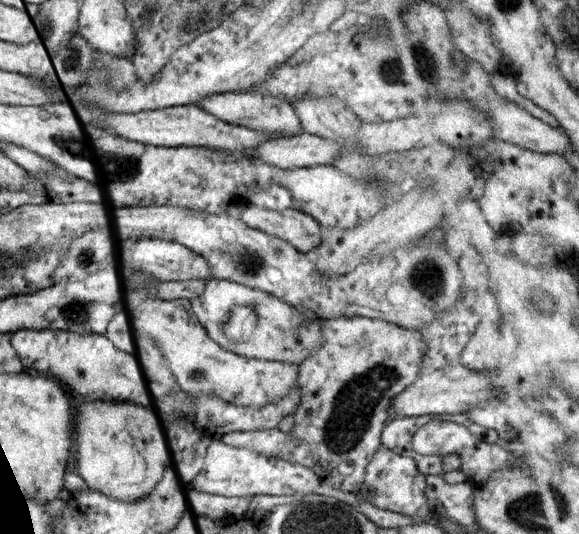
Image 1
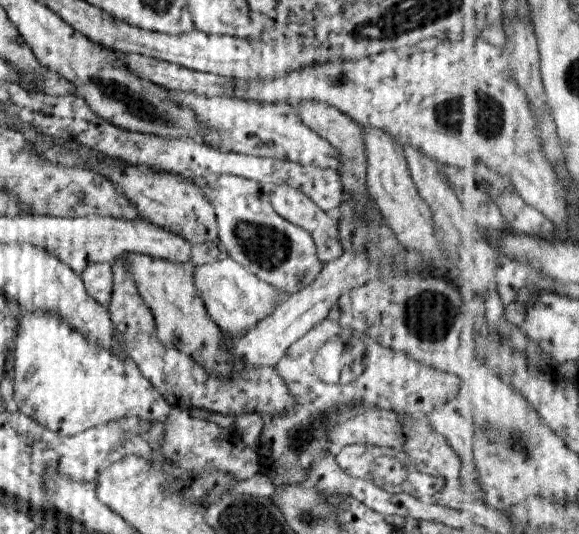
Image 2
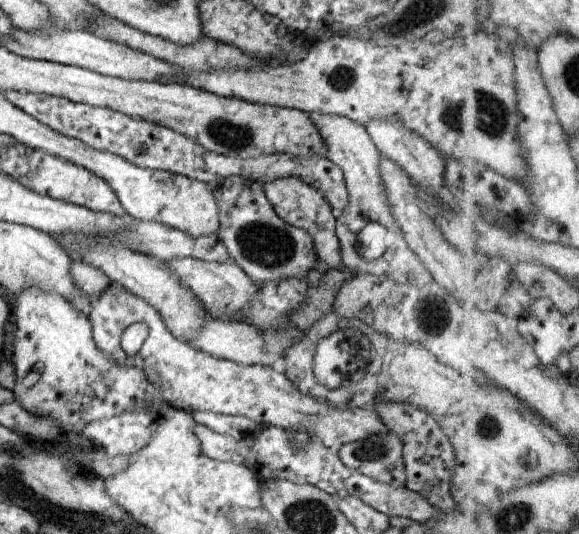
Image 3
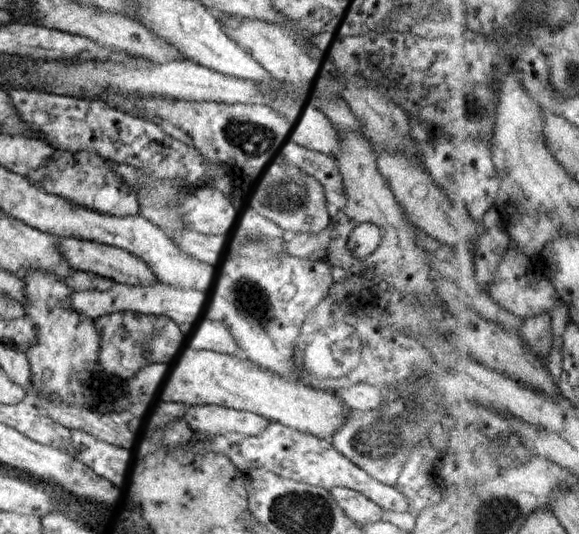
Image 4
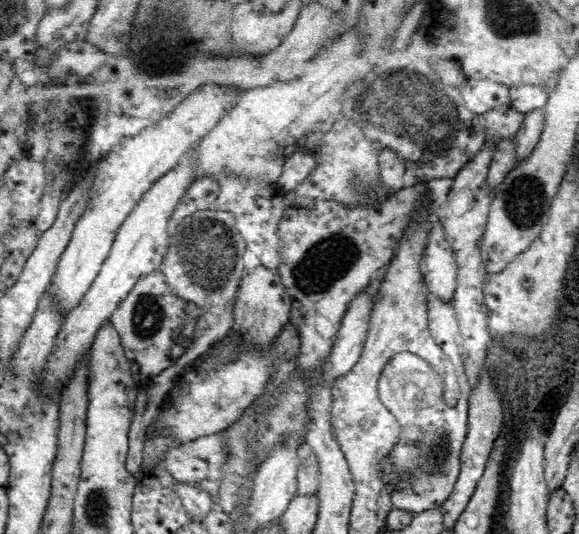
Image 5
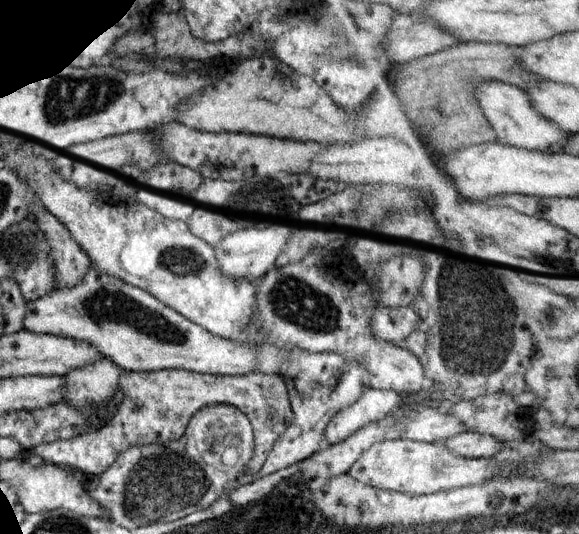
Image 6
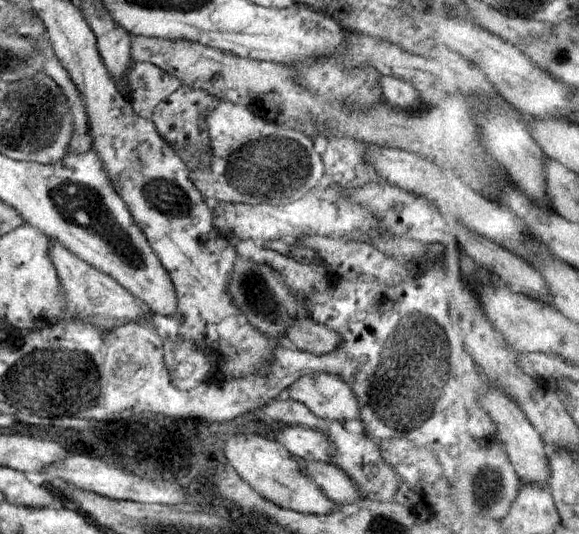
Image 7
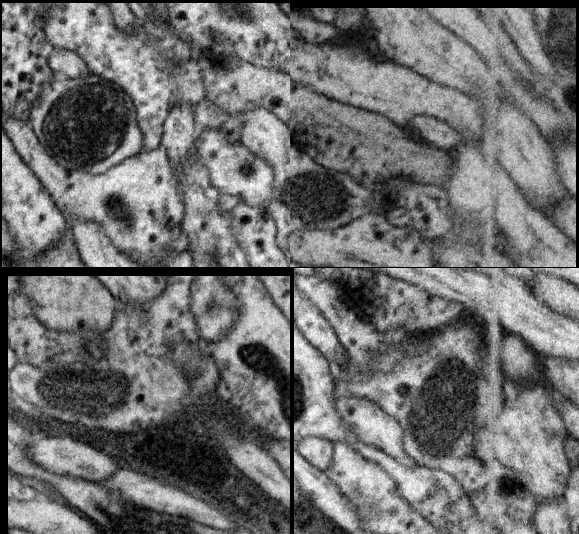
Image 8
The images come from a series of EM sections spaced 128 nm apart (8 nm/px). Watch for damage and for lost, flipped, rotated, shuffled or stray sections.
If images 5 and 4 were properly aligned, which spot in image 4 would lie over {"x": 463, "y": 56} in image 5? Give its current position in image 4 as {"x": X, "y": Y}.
{"x": 454, "y": 470}

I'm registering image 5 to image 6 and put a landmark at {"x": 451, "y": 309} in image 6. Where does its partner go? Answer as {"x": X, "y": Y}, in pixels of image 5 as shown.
{"x": 388, "y": 124}

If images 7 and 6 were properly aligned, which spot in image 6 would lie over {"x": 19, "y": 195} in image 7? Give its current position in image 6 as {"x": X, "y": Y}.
{"x": 46, "y": 331}

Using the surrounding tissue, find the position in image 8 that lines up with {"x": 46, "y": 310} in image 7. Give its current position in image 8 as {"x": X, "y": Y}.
{"x": 90, "y": 321}

